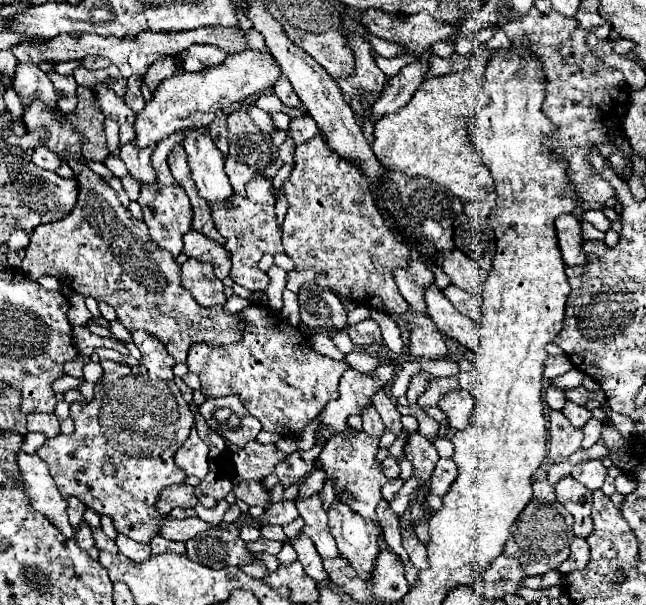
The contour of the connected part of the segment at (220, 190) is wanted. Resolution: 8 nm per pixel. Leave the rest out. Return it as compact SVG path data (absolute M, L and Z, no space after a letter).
M208 128L184 130L184 150L188 154L192 180L196 182L198 194L208 204L228 200L234 190L224 172L224 156L216 152L216 144L212 144Z

